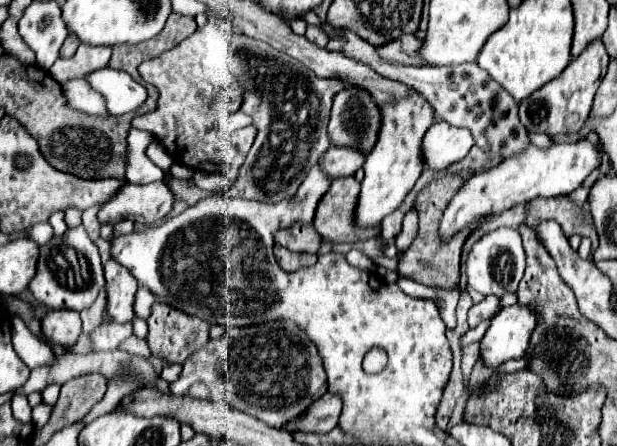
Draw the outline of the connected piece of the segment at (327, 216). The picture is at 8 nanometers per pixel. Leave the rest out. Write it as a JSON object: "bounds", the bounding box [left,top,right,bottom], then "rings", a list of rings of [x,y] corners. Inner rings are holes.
{"bounds":[313,177,381,243],"rings":[[[355,177],[333,179],[331,189],[321,199],[313,227],[329,243],[355,243],[361,239],[379,237],[381,229],[357,229],[355,227],[355,207],[359,197],[359,181]]]}

